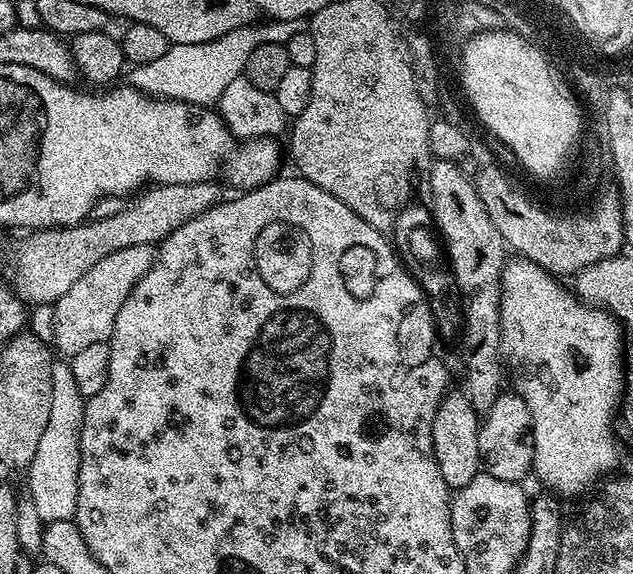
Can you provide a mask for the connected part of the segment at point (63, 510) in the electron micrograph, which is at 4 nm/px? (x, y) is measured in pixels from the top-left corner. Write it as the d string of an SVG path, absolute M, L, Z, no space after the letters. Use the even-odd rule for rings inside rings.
M55 361L51 364L53 373L53 402L49 409L49 422L45 433L37 444L37 453L31 466L25 472L29 498L37 507L44 524L75 518L77 509L77 481L79 480L79 442L83 424L85 402L77 381L73 381L70 362Z

